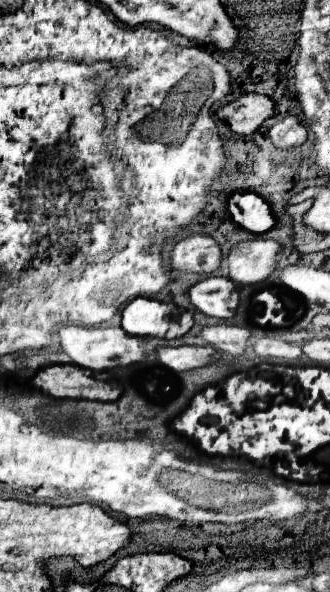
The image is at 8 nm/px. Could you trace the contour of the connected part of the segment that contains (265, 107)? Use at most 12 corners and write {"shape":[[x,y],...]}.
{"shape":[[256,92],[216,110],[236,134],[256,132],[274,102]]}

